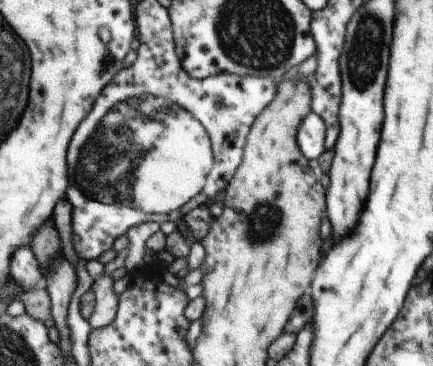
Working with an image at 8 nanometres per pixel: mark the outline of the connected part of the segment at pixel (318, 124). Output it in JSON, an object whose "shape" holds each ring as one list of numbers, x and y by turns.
{"shape":[[310,112,304,118,297,133,297,144,308,161,318,159,326,151,326,130,326,126,318,114]]}

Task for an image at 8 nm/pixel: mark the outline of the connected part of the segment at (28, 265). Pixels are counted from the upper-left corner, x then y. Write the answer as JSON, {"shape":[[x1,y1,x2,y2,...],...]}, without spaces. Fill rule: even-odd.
{"shape":[[18,248,12,255,10,278,15,280,24,291,31,291,36,288,38,281,44,276,38,259,30,248]]}

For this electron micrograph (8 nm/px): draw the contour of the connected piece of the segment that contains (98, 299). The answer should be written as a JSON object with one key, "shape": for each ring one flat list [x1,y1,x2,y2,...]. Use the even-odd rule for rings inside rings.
{"shape":[[102,274,99,278,95,278,91,291,95,295,95,306,89,319,90,325,98,328,112,324,117,316,118,300,115,293,112,292,110,276]]}

